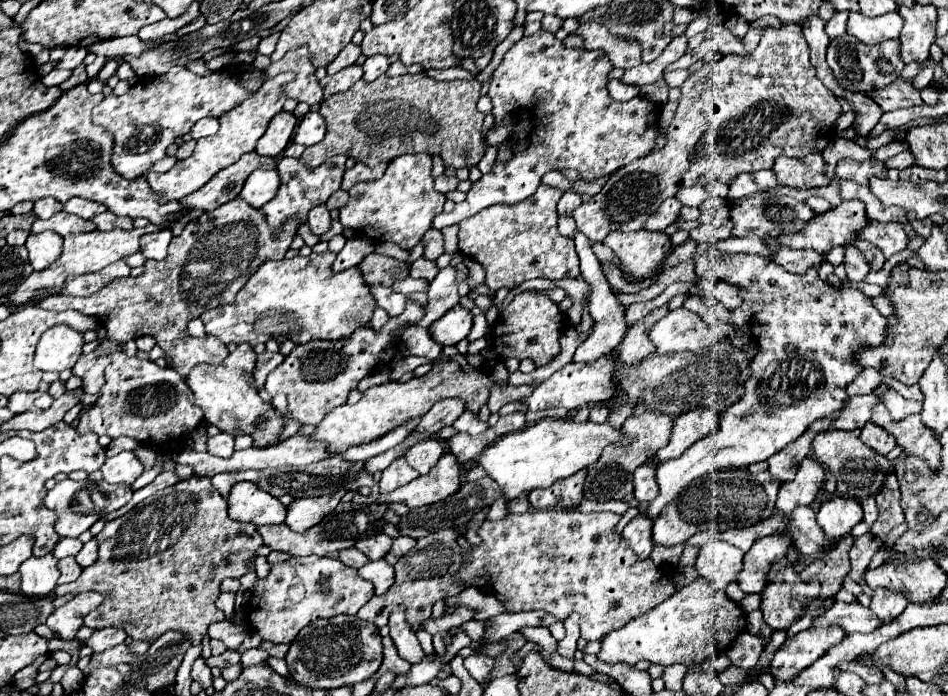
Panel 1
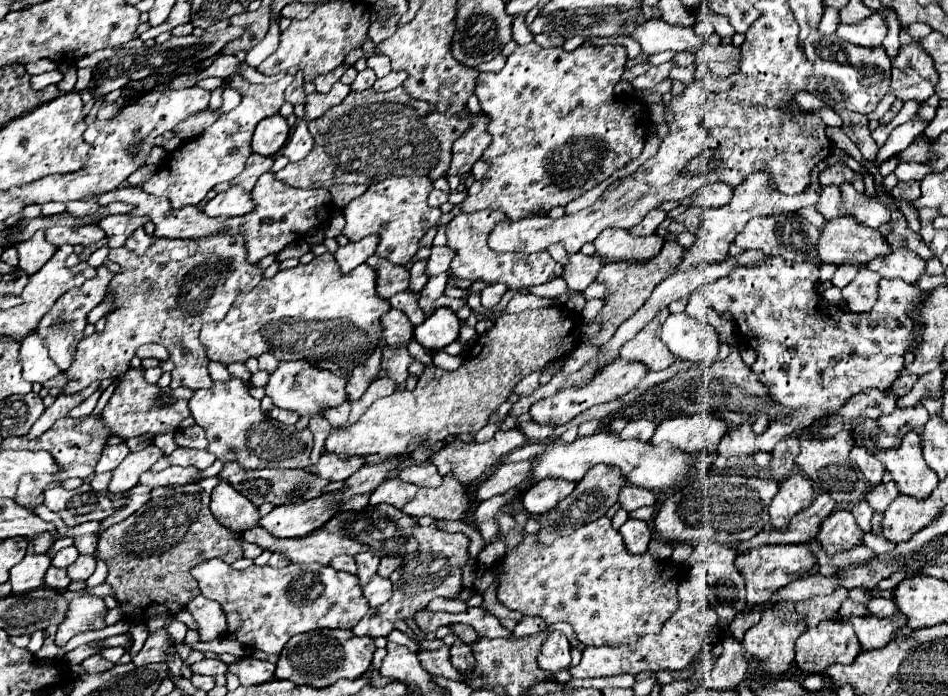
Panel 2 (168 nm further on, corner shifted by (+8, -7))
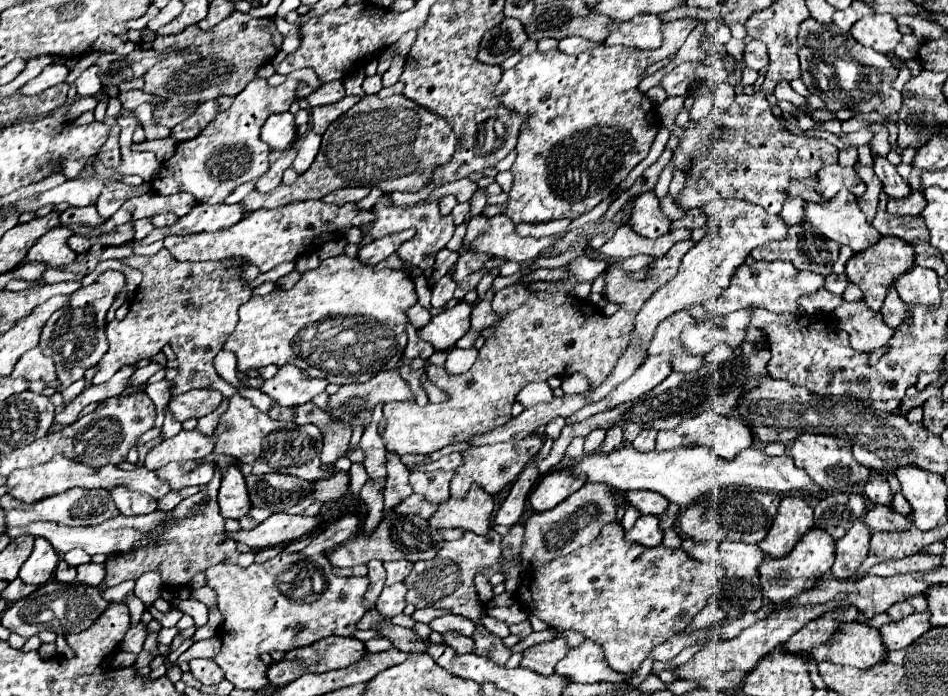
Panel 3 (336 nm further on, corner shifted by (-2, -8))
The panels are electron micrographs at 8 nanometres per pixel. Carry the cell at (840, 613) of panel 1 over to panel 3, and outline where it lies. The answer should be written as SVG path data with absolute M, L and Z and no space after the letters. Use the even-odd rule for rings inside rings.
M912 613L900 621L890 621L882 625L878 631L882 635L884 647L888 651L892 649L904 649L910 643L914 643L922 633L930 629L928 613Z

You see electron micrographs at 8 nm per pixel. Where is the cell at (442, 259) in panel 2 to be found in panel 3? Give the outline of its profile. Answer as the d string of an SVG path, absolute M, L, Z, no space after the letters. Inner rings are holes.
M462 251L462 253L458 255L456 265L450 269L452 279L454 279L456 283L460 283L460 281L462 281L466 275L474 273L474 271L476 271L476 267L480 267L480 263L484 263L484 259L486 259L486 255L484 255L484 253Z

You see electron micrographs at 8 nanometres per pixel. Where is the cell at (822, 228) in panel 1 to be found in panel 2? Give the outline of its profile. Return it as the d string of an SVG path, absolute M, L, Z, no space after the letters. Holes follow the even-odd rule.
M834 218L822 228L818 254L828 264L868 264L892 252L878 230L860 226L852 218Z

